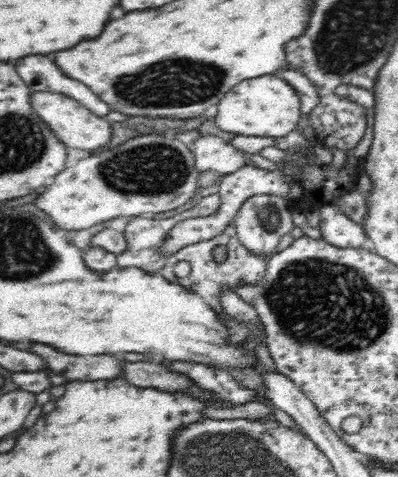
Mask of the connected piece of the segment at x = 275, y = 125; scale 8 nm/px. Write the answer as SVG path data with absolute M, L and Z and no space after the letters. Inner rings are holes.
M277 74L241 81L212 111L214 122L223 131L255 137L285 137L297 129L303 117L301 98L295 86Z

